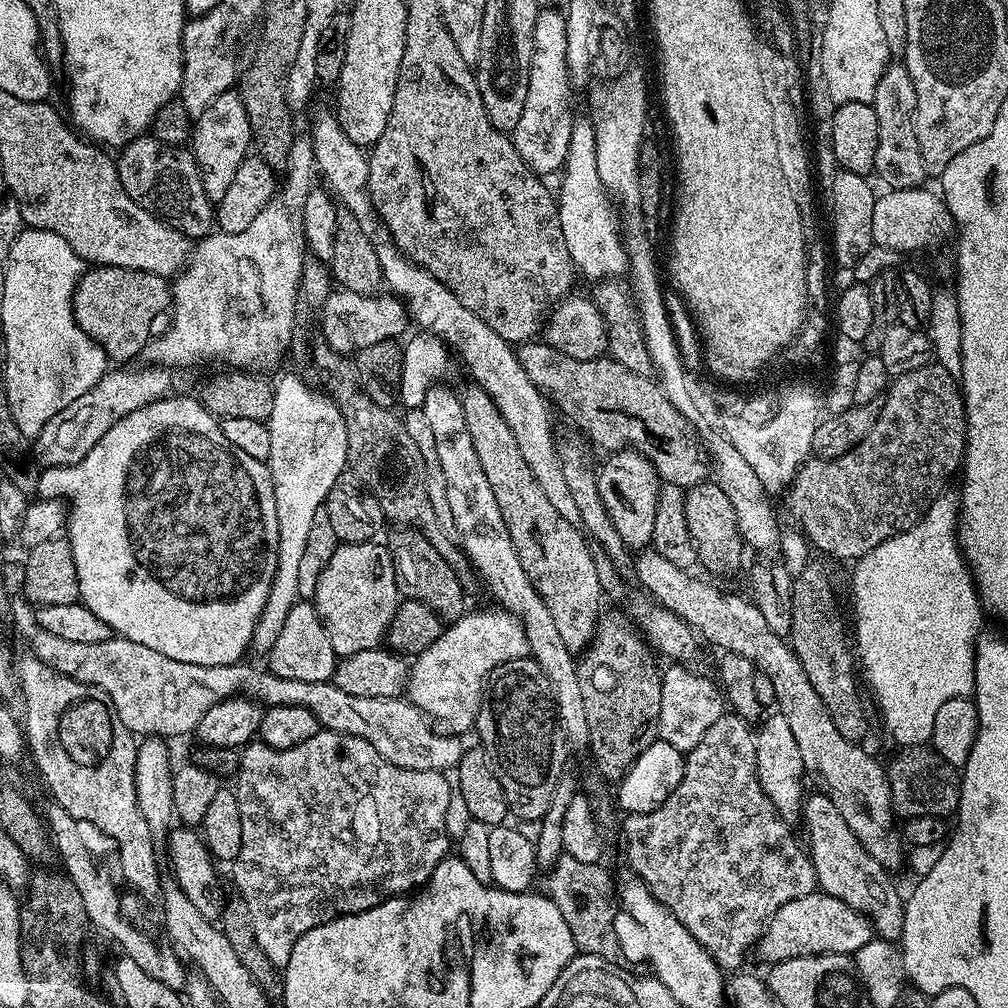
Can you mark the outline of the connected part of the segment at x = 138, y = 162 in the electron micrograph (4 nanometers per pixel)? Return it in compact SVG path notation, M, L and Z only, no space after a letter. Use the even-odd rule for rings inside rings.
M145 134L123 145L115 161L126 194L130 194L130 198L151 216L158 217L189 238L203 238L213 231L214 202L206 198L196 159L187 147L163 144L155 136Z

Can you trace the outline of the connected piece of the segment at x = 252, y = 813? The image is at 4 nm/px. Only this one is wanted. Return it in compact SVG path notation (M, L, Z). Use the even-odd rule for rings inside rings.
M322 730L314 734L314 738L302 742L302 746L290 746L290 750L278 750L263 742L249 742L243 745L240 752L240 766L234 777L234 791L242 818L242 850L238 850L238 858L231 865L232 880L240 891L237 892L239 899L244 900L250 910L254 938L258 938L262 954L270 958L277 970L284 969L290 962L290 950L294 950L294 942L298 942L298 938L302 938L306 930L314 930L314 926L322 926L340 916L370 910L392 896L403 896L419 889L432 877L434 870L450 852L448 807L452 800L454 804L454 788L449 777L443 772L406 770L402 766L394 766L394 762L386 762L386 758L382 758L382 754L378 754L378 750L370 746L370 742L350 734Z

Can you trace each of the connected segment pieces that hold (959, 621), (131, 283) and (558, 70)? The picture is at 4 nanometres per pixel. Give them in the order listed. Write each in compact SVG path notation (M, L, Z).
M942 494L936 501L930 506L930 510L926 515L924 515L921 520L910 530L905 532L900 532L897 536L891 536L886 542L882 542L878 546L874 546L874 550L870 550L864 556L860 557L859 560L855 561L854 567L856 568L852 572L852 600L856 603L856 620L854 616L855 628L854 636L856 639L856 644L858 647L858 656L862 663L862 676L866 681L868 679L868 684L872 687L872 692L876 695L876 704L880 707L880 716L884 719L884 724L888 727L888 732L897 740L897 745L900 746L924 746L931 741L932 731L934 730L934 717L938 714L940 707L944 705L945 702L950 702L950 698L958 698L959 696L971 697L976 691L976 639L982 634L982 627L980 628L980 612L982 613L982 601L980 598L980 593L976 590L976 582L972 579L972 569L968 567L967 560L964 559L964 553L960 551L960 542L958 539L958 521L960 519L960 502L955 495L948 496L949 494Z
M92 266L76 283L72 313L81 330L103 348L109 361L132 362L153 335L152 323L169 311L171 302L170 284L165 277L129 268Z
M560 10L541 11L534 26L534 54L526 106L522 106L522 118L518 118L518 126L510 133L518 154L537 174L559 173L568 157L574 123L574 115L568 109L572 104L572 79L574 76L568 66L568 22L565 13Z

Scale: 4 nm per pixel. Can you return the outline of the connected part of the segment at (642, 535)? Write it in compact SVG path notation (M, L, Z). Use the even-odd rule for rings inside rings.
M622 448L598 468L597 486L602 502L613 519L622 540L632 550L644 550L651 545L654 534L654 510L658 510L658 494L662 483L656 468L641 452L634 448Z

